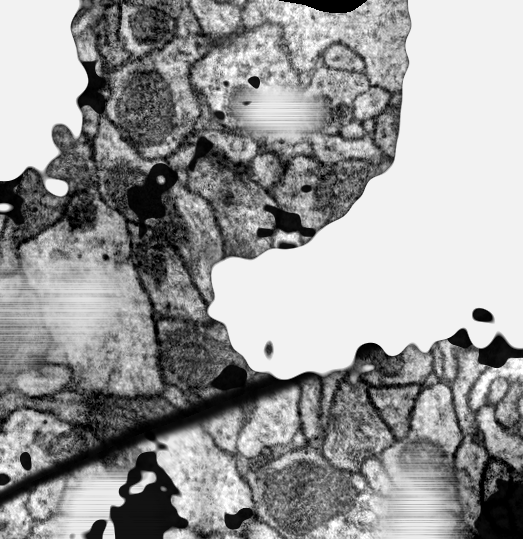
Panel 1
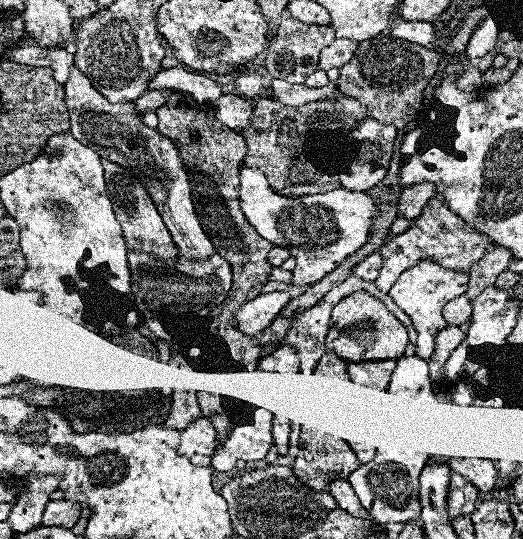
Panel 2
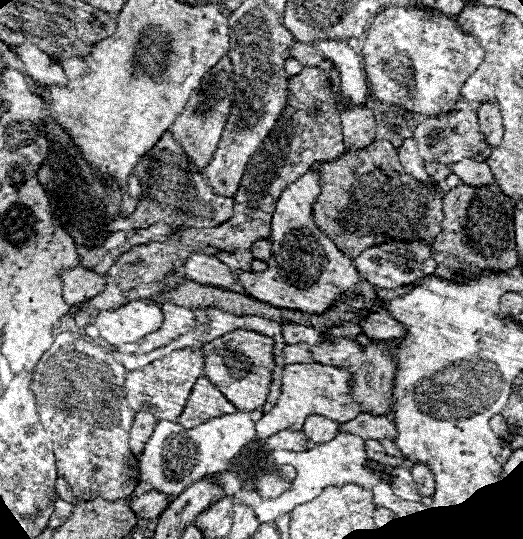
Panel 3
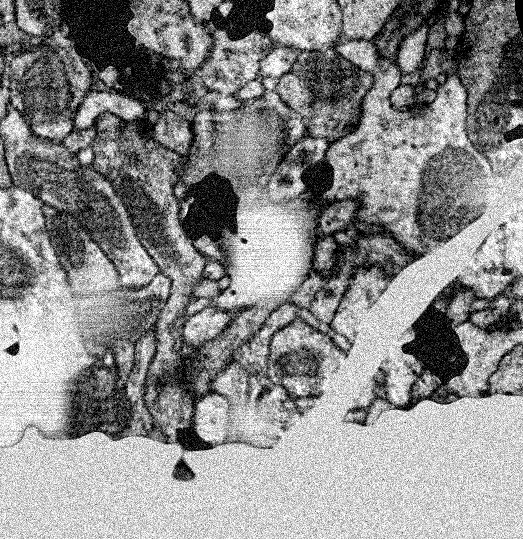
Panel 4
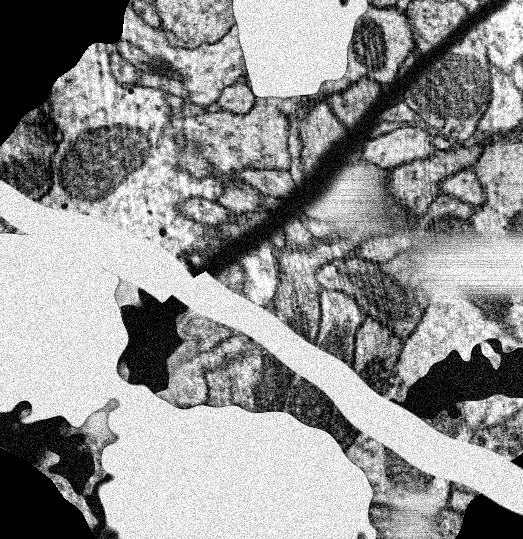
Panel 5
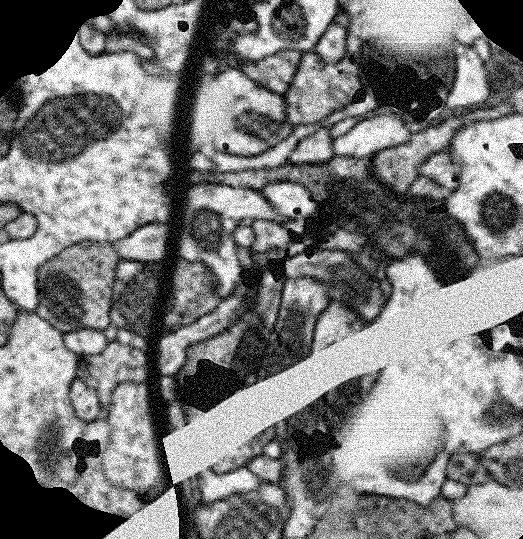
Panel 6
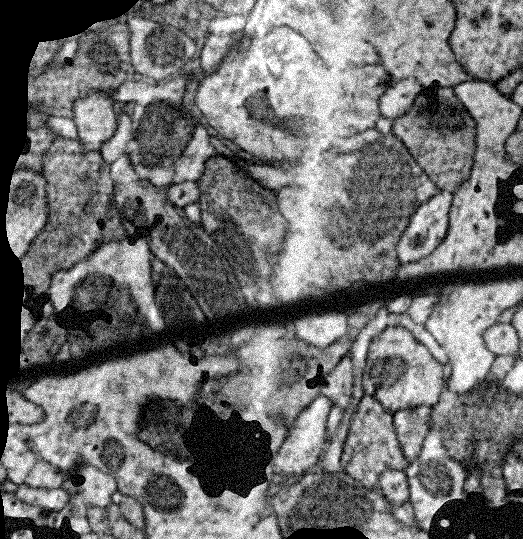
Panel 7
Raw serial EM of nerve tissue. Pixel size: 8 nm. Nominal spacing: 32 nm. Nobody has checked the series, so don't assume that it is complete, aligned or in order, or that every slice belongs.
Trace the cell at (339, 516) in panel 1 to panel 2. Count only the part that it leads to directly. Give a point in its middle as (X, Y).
(276, 512)

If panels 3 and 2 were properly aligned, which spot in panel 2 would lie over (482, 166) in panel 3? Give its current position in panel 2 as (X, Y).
(338, 42)

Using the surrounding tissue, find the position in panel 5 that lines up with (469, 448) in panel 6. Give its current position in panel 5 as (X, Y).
(491, 422)

